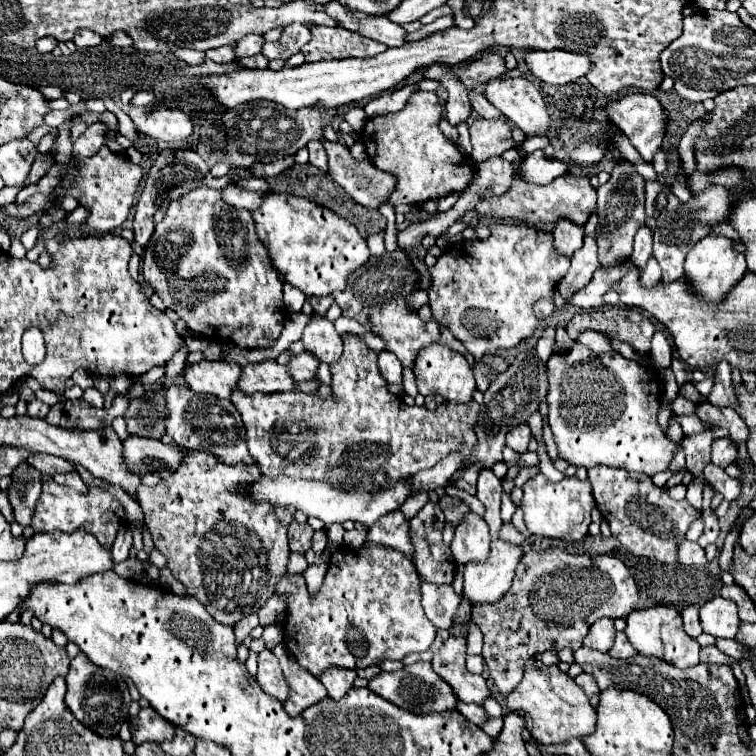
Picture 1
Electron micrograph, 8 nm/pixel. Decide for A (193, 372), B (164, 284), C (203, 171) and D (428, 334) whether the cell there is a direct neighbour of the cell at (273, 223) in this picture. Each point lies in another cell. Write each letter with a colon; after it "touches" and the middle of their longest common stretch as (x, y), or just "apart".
A: apart
B: touches (263, 244)
C: apart
D: touches (350, 275)

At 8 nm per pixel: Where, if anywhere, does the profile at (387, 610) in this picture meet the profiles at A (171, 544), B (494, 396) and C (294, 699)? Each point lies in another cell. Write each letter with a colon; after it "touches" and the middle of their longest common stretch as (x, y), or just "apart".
A: touches (277, 581)
B: apart
C: touches (298, 662)

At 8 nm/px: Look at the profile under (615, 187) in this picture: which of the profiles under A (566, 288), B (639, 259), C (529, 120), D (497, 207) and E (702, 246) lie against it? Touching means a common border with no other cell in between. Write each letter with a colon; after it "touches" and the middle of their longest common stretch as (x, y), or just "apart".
A: touches (597, 249)
B: touches (634, 238)
C: apart
D: touches (596, 200)
E: apart

